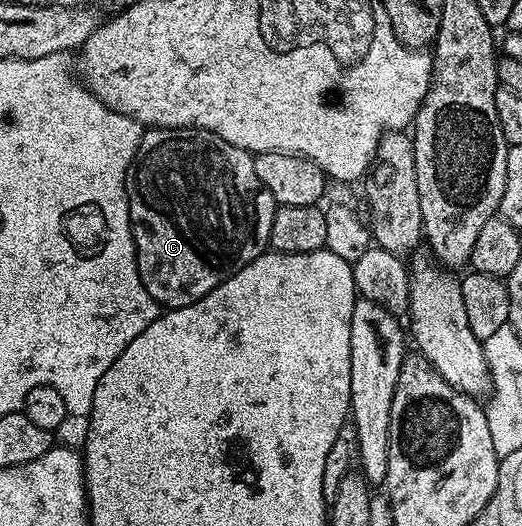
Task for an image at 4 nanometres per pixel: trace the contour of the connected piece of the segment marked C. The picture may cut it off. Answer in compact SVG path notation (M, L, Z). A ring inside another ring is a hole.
M198 127L148 128L142 134L139 149L129 165L125 188L129 194L129 220L131 221L131 233L137 250L139 277L143 281L147 293L151 293L151 297L162 308L186 307L195 301L199 301L204 295L211 293L211 289L215 289L215 285L219 285L225 279L230 279L236 271L243 269L251 261L255 261L259 256L266 254L271 237L271 221L279 205L259 181L259 176L255 173L253 155L227 141L223 141L223 137L219 137L213 131L204 131Z

